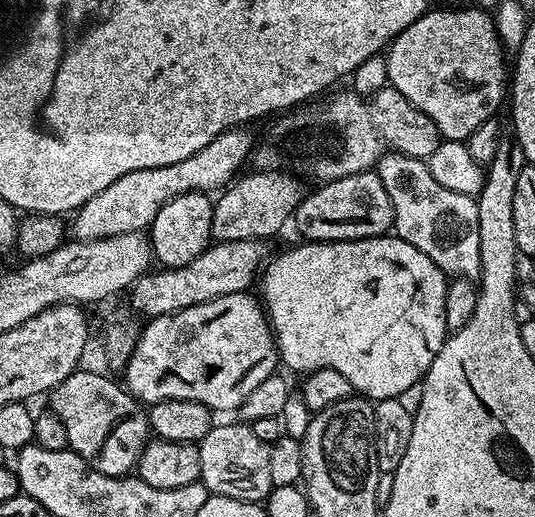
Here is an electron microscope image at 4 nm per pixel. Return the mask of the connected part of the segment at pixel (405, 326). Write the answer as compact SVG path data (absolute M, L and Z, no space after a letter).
M395 236L349 242L304 240L299 244L282 251L276 259L273 257L258 278L259 297L272 323L279 361L297 370L300 376L314 370L342 372L353 391L369 400L404 396L423 379L450 333L444 324L449 279L430 256Z

